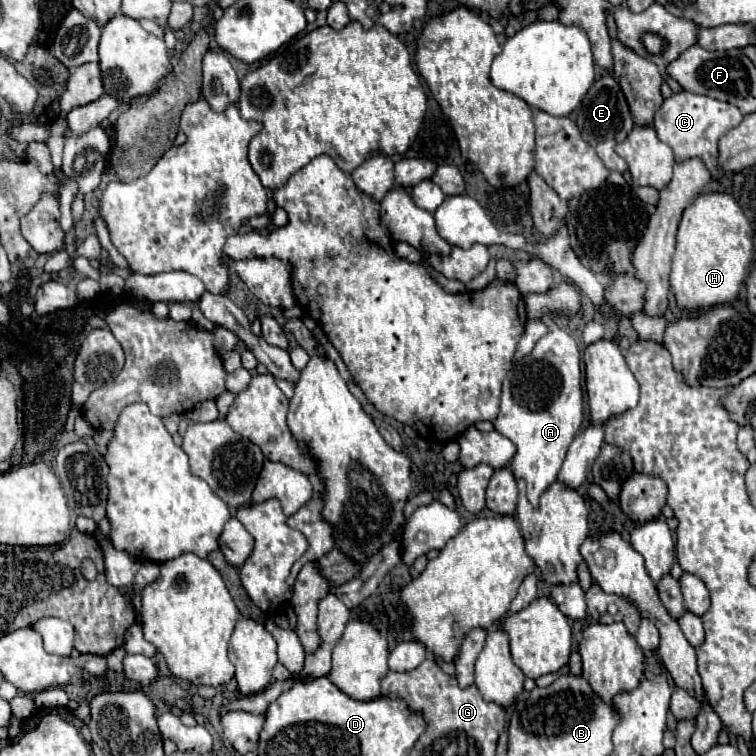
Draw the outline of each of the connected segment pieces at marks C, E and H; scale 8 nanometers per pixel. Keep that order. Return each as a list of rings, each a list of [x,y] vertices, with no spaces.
[[[681,90],[663,100],[659,110],[655,112],[653,128],[657,130],[659,140],[673,148],[677,160],[687,160],[693,156],[703,158],[709,172],[715,178],[721,178],[725,174],[721,170],[717,170],[717,166],[715,166],[717,164],[717,140],[727,130],[735,128],[741,120],[743,120],[743,114],[735,106],[709,98],[709,96],[703,96],[703,94],[693,94],[689,90]]]
[[[605,76],[605,78],[599,78],[587,92],[587,96],[583,98],[581,102],[581,108],[579,108],[579,114],[577,114],[577,126],[581,130],[581,136],[585,142],[589,142],[595,152],[599,154],[599,158],[603,160],[603,164],[609,168],[609,170],[617,170],[617,172],[627,172],[627,162],[615,154],[615,146],[617,146],[617,140],[623,140],[631,128],[633,128],[633,116],[629,112],[629,106],[625,102],[625,96],[617,84],[615,78],[611,76]]]
[[[727,192],[699,194],[683,212],[677,232],[677,250],[673,254],[669,278],[677,306],[683,310],[697,310],[735,300],[751,260],[753,230],[735,198]]]

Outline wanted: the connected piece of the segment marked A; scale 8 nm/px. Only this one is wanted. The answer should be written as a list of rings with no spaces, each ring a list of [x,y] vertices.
[[[550,315],[541,319],[547,326],[549,332],[535,344],[533,352],[521,358],[513,364],[513,368],[507,372],[503,380],[503,394],[501,394],[501,412],[497,420],[493,422],[495,430],[507,436],[511,442],[515,442],[517,452],[511,460],[511,470],[515,476],[523,478],[527,482],[527,498],[537,508],[539,496],[545,492],[549,484],[557,480],[557,474],[561,470],[563,458],[567,454],[569,444],[573,442],[575,434],[581,428],[583,422],[583,390],[581,390],[581,360],[579,360],[579,348],[573,336],[557,328],[557,324],[551,320]]]

